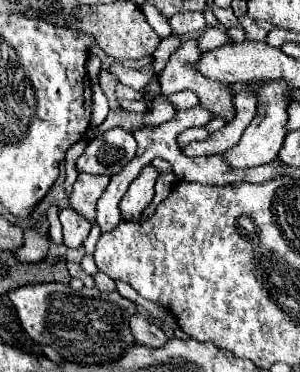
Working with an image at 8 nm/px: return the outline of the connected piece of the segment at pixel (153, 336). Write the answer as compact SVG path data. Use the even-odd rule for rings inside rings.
M138 313L132 315L132 319L130 319L130 331L132 331L136 343L142 343L146 347L160 347L168 339L166 333L158 325L154 325L152 319L142 317Z

